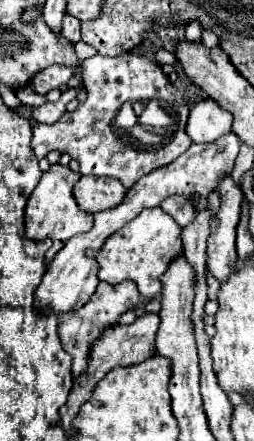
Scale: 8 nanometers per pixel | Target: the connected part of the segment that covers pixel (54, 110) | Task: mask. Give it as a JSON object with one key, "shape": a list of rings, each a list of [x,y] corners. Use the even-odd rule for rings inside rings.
{"shape":[[[83,84],[78,86],[76,90],[74,90],[74,88],[64,90],[58,102],[44,102],[44,104],[38,106],[38,108],[20,106],[16,112],[18,112],[22,118],[26,118],[26,120],[36,120],[36,122],[42,122],[42,124],[54,124],[54,122],[60,120],[60,116],[66,112],[66,104],[68,104],[72,98],[76,98],[76,94],[82,90],[85,90]]]}

